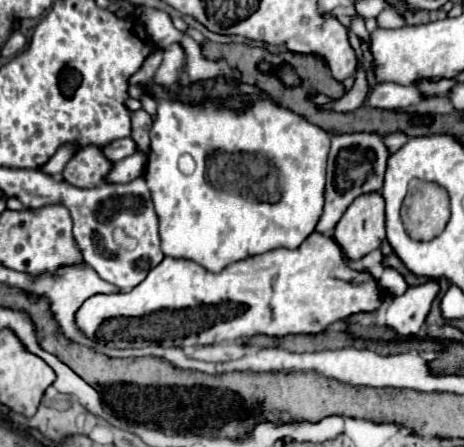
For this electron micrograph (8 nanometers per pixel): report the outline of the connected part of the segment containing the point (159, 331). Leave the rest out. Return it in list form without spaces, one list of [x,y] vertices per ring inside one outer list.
[[[314,232],[296,250],[274,248],[264,254],[256,254],[226,266],[222,272],[206,272],[192,260],[164,258],[158,268],[152,268],[142,284],[132,292],[92,296],[78,310],[78,328],[102,344],[112,348],[138,348],[148,344],[160,346],[204,346],[242,336],[286,336],[286,334],[320,334],[334,322],[346,320],[358,312],[376,312],[382,304],[382,292],[376,278],[370,272],[350,268],[342,248],[328,236]]]

